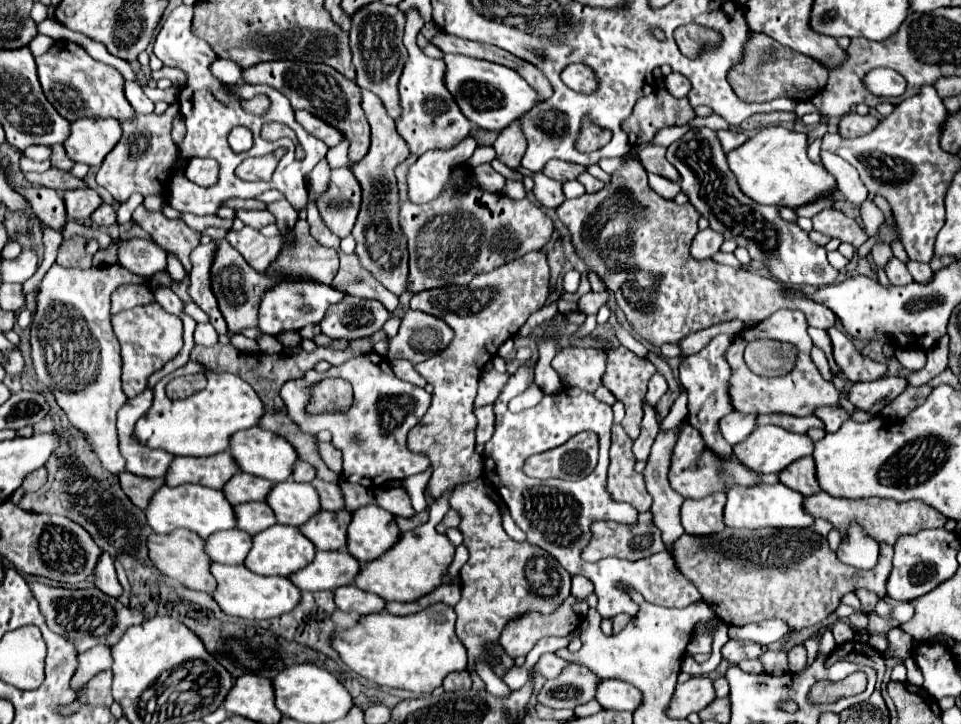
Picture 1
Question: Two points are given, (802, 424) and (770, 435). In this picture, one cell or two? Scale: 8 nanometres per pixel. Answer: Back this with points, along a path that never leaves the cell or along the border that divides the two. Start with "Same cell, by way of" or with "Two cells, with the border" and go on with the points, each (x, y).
Two cells, with the border (757, 425), (774, 425), (780, 426), (780, 428), (784, 428), (784, 430), (788, 430), (788, 432), (802, 434), (807, 433)

